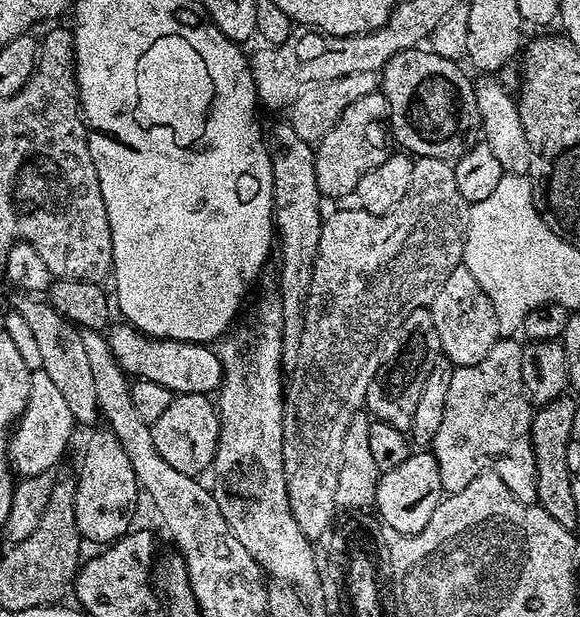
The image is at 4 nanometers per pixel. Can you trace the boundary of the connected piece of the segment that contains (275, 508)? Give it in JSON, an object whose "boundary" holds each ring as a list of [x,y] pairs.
{"boundary":[[[277,298],[258,303],[262,319],[239,318],[230,330],[217,340],[216,350],[222,366],[222,386],[216,395],[220,420],[218,448],[214,454],[212,494],[220,513],[240,545],[251,553],[271,580],[289,585],[299,592],[319,590],[320,561],[314,556],[315,544],[300,529],[290,512],[288,476],[284,473],[284,372],[282,370],[282,305]]]}

